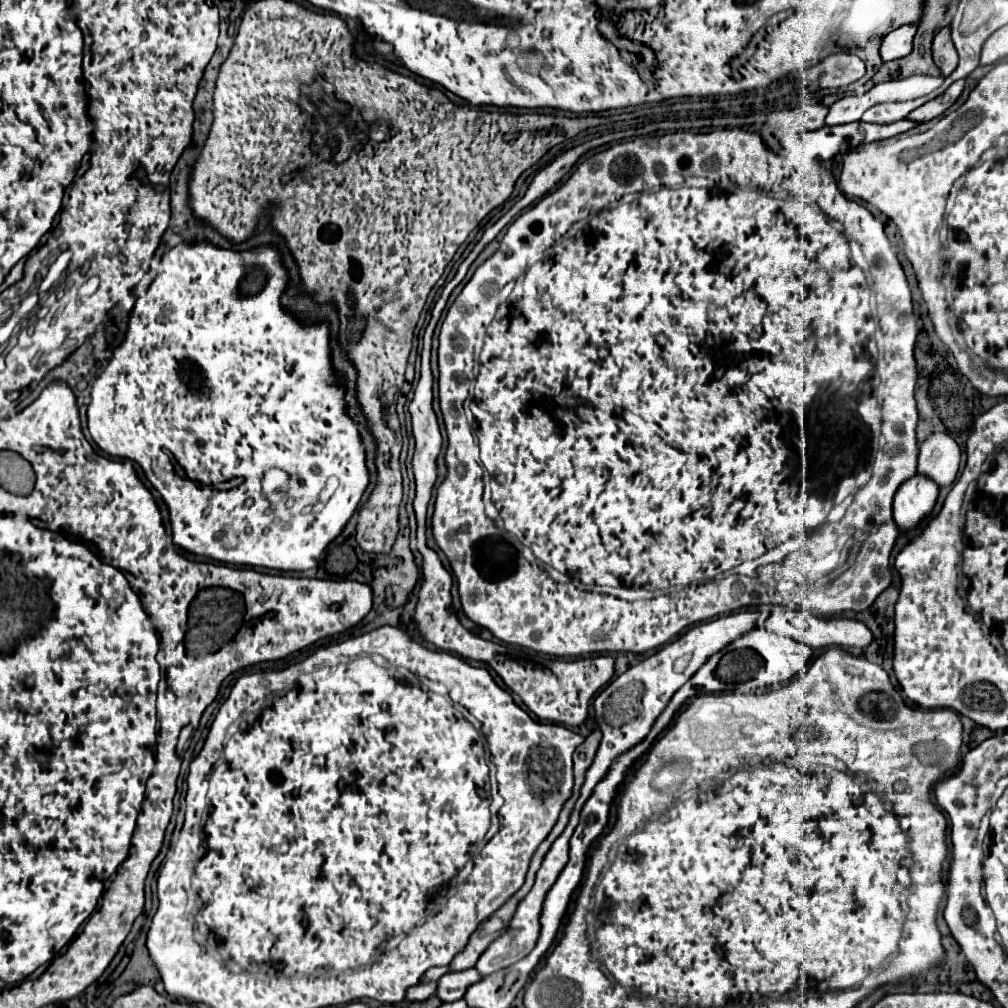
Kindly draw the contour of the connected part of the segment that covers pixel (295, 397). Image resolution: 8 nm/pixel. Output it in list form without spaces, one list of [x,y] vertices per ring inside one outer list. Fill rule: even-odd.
[[[181,242],[163,256],[157,276],[163,278],[165,284],[171,284],[171,286],[149,286],[147,292],[135,302],[133,312],[129,316],[129,328],[127,328],[123,344],[113,350],[113,356],[111,356],[107,368],[105,368],[105,372],[93,384],[91,404],[89,404],[87,416],[89,416],[89,432],[95,440],[95,444],[109,456],[129,458],[131,462],[137,462],[141,468],[145,468],[143,472],[145,472],[147,480],[161,494],[163,502],[169,508],[173,540],[181,548],[185,548],[185,550],[189,550],[197,556],[207,556],[207,558],[213,558],[213,560],[219,560],[219,562],[225,562],[225,564],[237,564],[237,566],[265,566],[265,568],[273,568],[273,570],[309,570],[309,568],[317,566],[317,562],[325,554],[325,548],[343,532],[347,520],[357,510],[359,500],[361,500],[361,496],[363,496],[367,484],[369,484],[369,476],[367,476],[367,468],[365,468],[365,450],[363,450],[363,444],[361,444],[361,438],[359,438],[359,430],[357,430],[357,424],[345,412],[343,388],[341,388],[341,384],[337,384],[337,376],[331,370],[329,326],[325,322],[315,324],[315,326],[305,326],[295,316],[291,316],[289,312],[285,312],[281,308],[281,294],[283,294],[283,288],[287,286],[287,270],[283,268],[279,252],[273,246],[263,246],[263,248],[257,248],[253,252],[233,252],[233,250],[221,250],[221,248],[217,248],[209,242],[203,242],[203,244]],[[251,266],[267,268],[269,280],[267,280],[267,286],[257,296],[241,298],[237,286],[239,286],[239,280],[251,270]],[[237,452],[241,452],[241,478],[244,478],[243,483],[233,490],[218,492],[219,488],[213,486],[213,482],[215,484],[221,482],[221,478],[219,478],[221,472],[235,472],[237,470],[237,468],[233,468],[235,462],[231,464],[231,460],[225,460],[225,458],[235,458],[235,456],[229,456],[229,454],[237,454]],[[273,466],[281,468],[283,472],[289,474],[287,490],[279,490],[279,492],[285,492],[285,500],[287,500],[287,502],[283,502],[287,506],[279,506],[279,508],[287,510],[285,514],[265,514],[263,512],[270,506],[270,502],[265,499],[263,494],[259,494],[261,479],[263,474]],[[331,476],[335,476],[339,484],[337,484],[335,492],[329,498],[325,498],[325,502],[323,502],[321,492],[323,492],[323,488],[325,488],[325,484]]]

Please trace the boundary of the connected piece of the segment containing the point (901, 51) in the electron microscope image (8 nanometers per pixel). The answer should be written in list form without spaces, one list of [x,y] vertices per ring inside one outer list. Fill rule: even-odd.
[[[907,24],[907,26],[901,26],[901,28],[893,30],[891,34],[887,34],[881,44],[881,58],[885,62],[889,62],[889,60],[897,60],[897,58],[911,54],[915,32],[917,32],[917,26]]]

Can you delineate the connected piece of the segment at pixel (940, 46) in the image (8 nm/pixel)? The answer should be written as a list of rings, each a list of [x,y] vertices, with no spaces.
[[[943,28],[935,36],[935,40],[933,40],[933,60],[939,66],[939,70],[941,70],[943,76],[949,76],[957,68],[959,56],[957,56],[957,50],[953,46],[951,30],[949,28]]]

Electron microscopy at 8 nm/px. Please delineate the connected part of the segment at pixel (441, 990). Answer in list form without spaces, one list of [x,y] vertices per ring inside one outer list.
[[[471,968],[471,970],[463,970],[463,972],[449,972],[445,976],[439,978],[439,988],[437,988],[437,996],[443,1002],[453,1002],[453,1000],[461,1000],[465,996],[465,990],[469,986],[473,986],[475,982],[479,982],[483,976]]]

